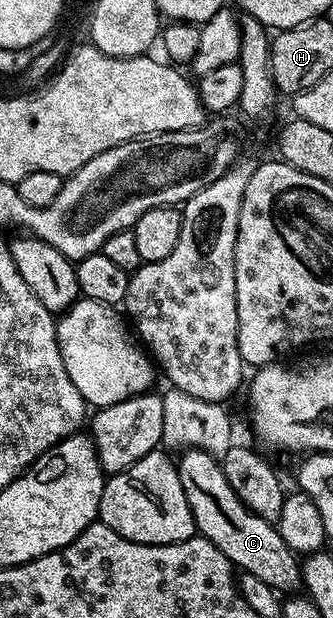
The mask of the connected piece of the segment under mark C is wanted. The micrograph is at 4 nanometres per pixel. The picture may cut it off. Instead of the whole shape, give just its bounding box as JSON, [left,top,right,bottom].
[176,448,304,594]

